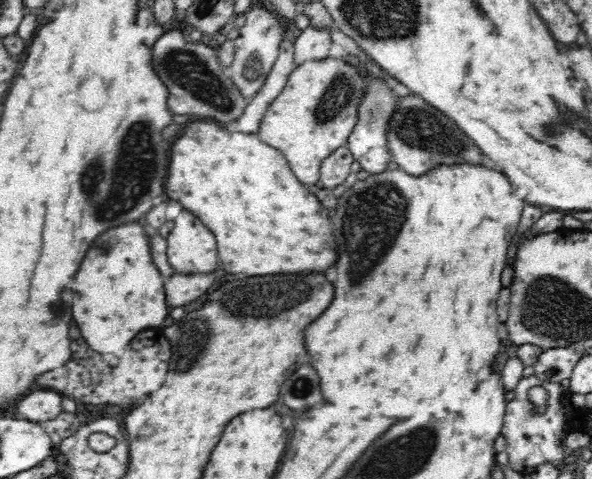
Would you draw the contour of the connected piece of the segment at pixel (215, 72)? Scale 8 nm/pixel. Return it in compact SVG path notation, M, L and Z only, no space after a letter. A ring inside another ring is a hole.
M173 26L154 41L151 49L153 68L156 76L170 90L168 106L174 114L196 114L198 119L223 125L242 116L250 100L242 97L242 93L234 87L230 68L220 65L218 52L206 41L192 41L187 37L187 32Z

